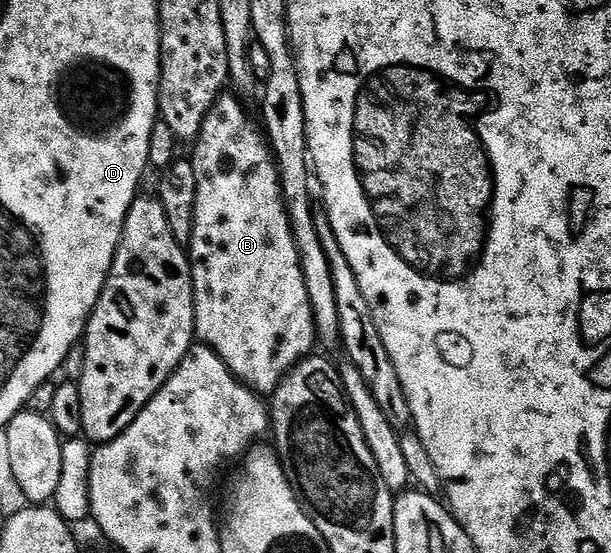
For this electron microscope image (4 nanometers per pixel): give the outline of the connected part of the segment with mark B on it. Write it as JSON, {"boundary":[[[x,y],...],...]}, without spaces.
{"boundary":[[[220,96],[209,111],[193,142],[195,154],[189,157],[195,172],[195,214],[189,242],[195,292],[195,336],[208,345],[248,389],[271,395],[298,361],[312,356],[317,320],[305,287],[305,275],[270,144],[262,132],[255,133],[246,107],[237,98],[227,96]]]}

